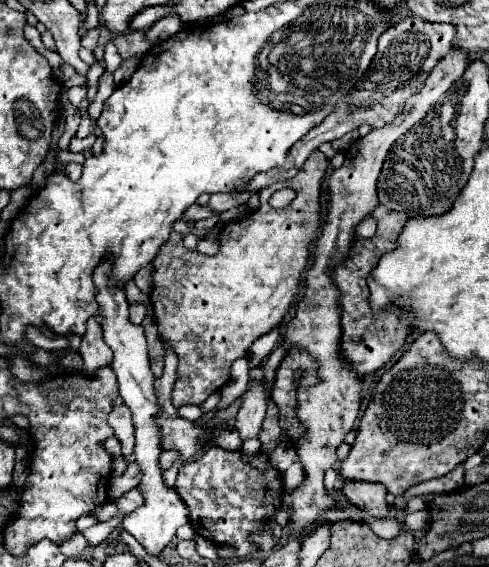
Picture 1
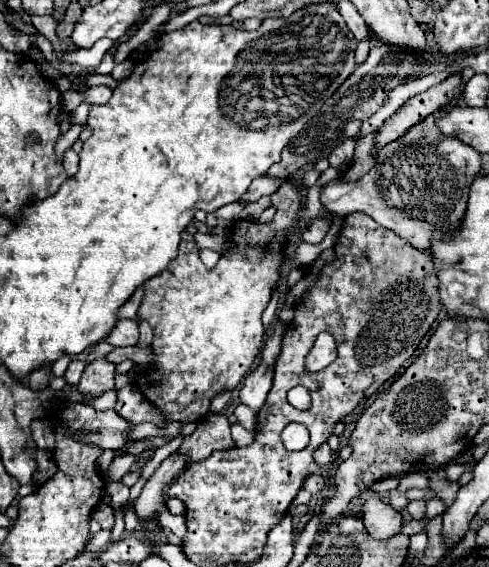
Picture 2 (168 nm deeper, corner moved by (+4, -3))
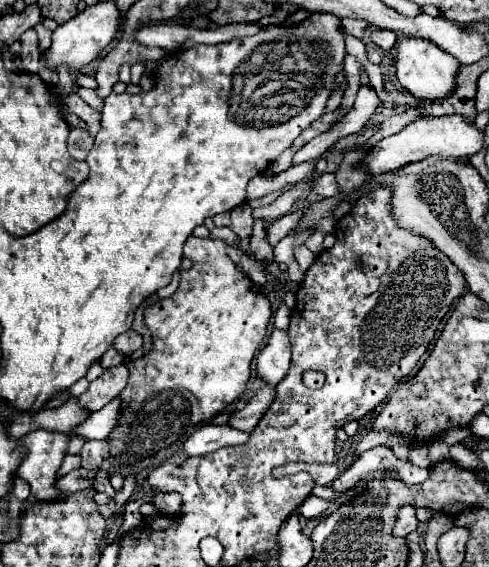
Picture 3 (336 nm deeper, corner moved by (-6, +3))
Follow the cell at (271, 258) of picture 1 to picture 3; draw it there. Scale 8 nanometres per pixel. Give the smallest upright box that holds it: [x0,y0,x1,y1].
[109,237,271,467]

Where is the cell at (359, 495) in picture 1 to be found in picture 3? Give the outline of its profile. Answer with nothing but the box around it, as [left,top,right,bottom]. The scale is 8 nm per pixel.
[393,505,419,537]

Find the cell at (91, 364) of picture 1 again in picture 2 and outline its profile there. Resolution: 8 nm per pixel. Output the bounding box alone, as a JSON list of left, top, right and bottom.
[79,357,115,397]

